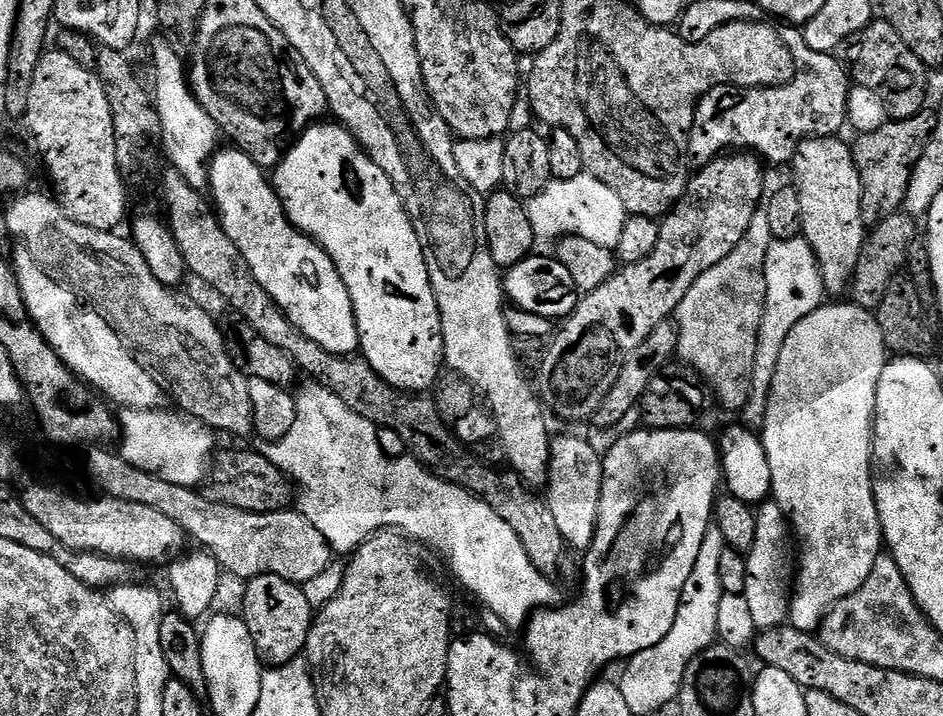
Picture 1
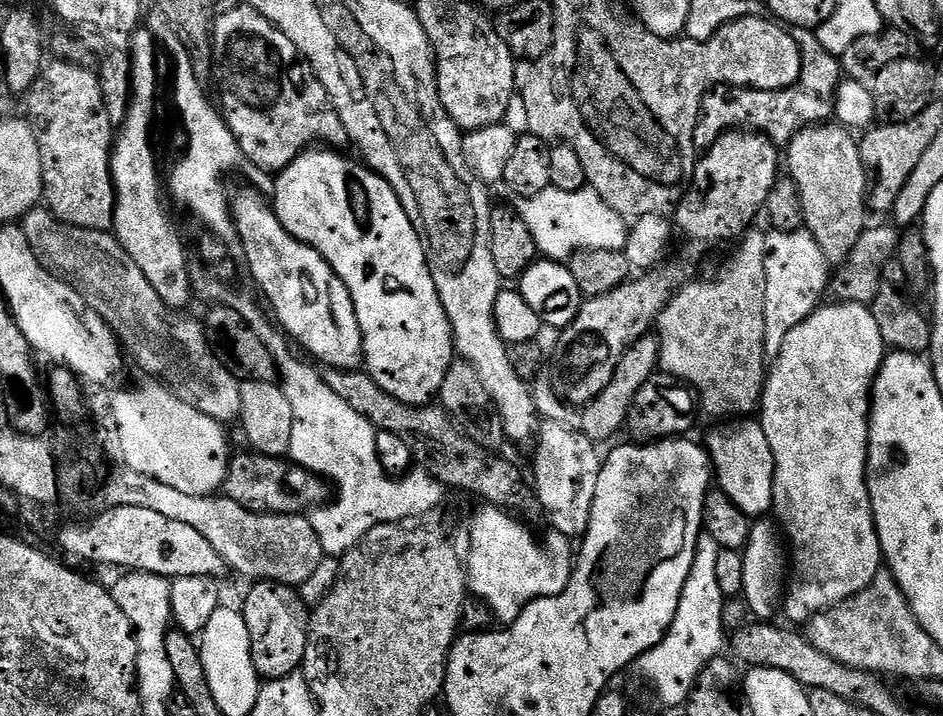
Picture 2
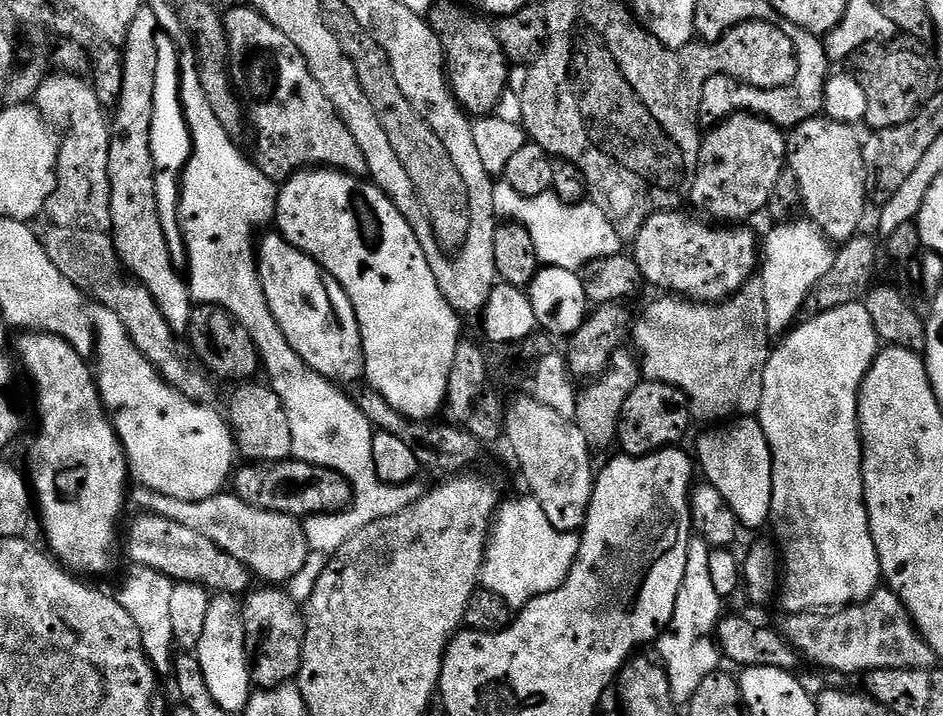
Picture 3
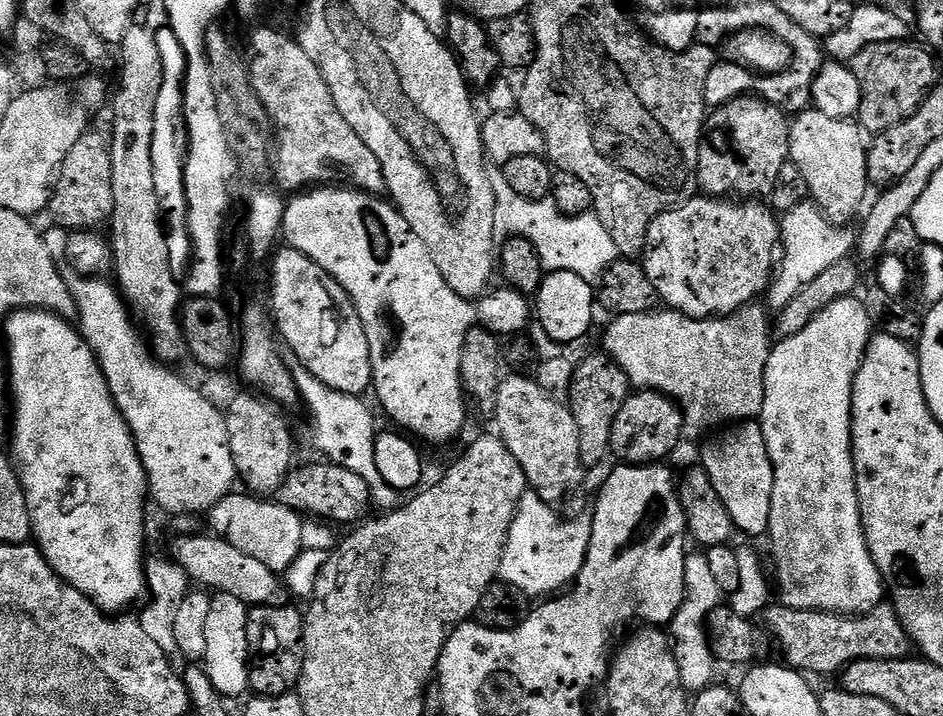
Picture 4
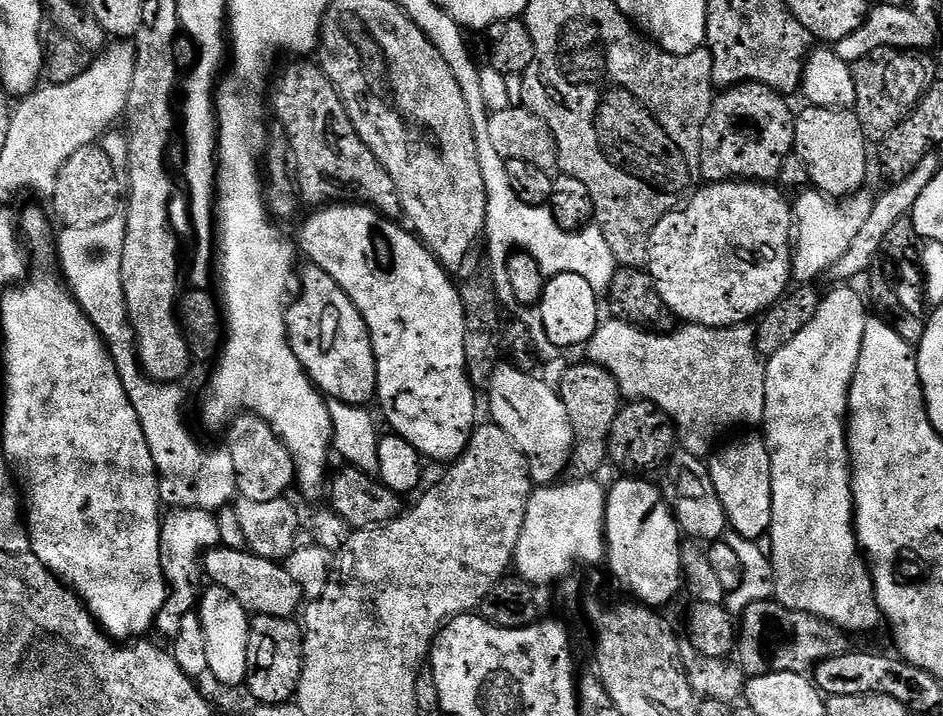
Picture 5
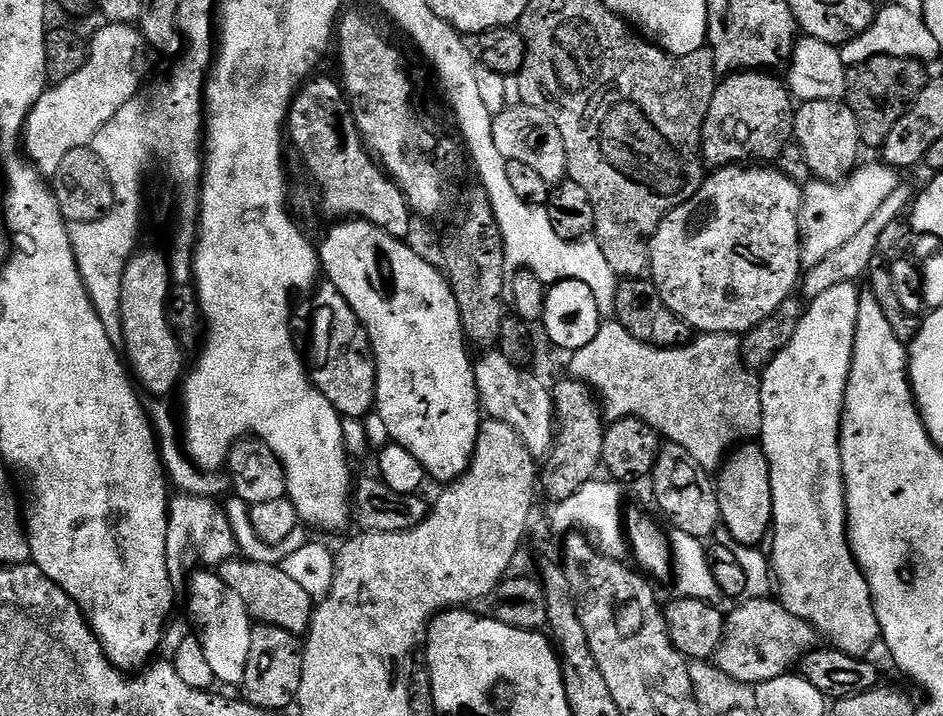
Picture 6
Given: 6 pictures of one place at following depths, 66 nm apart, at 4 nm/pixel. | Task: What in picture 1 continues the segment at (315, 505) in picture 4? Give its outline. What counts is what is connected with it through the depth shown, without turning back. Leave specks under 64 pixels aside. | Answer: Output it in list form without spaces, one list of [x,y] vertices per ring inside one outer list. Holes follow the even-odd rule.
[[[263,451],[222,452],[215,457],[210,468],[210,475],[202,488],[202,495],[207,500],[258,514],[283,512],[293,507],[293,485],[288,477],[282,474],[282,470],[278,470],[278,466],[274,466],[274,462],[268,460]]]

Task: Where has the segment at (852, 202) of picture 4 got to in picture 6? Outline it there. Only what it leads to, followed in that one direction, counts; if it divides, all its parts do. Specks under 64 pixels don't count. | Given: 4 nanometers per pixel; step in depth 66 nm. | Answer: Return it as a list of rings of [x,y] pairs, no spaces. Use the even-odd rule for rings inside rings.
[[[806,101],[794,112],[794,140],[802,146],[802,154],[806,154],[806,162],[810,162],[810,170],[817,180],[843,182],[856,171],[862,145],[858,118],[854,118],[854,110],[850,110],[847,102]]]

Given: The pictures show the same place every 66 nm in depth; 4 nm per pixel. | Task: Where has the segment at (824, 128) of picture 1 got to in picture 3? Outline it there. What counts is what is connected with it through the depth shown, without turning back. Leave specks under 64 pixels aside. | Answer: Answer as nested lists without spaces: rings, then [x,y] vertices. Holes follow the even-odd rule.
[[[783,22],[782,27],[797,48],[797,77],[788,85],[776,89],[760,89],[727,75],[712,77],[702,91],[701,125],[715,126],[736,112],[752,112],[756,116],[763,116],[771,124],[776,124],[781,130],[791,130],[824,112],[824,91],[830,77],[830,61],[824,49],[824,41],[821,37],[794,26],[794,22]]]

